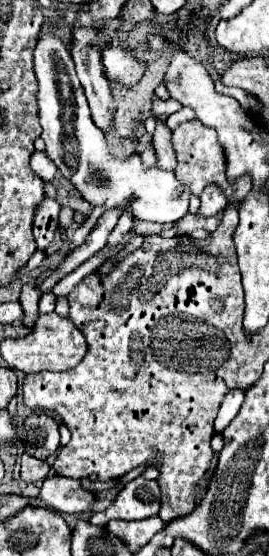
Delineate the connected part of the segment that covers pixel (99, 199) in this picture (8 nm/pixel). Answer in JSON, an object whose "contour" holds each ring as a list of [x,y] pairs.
{"contour":[[[53,32],[41,34],[37,40],[37,46],[33,50],[33,70],[35,78],[39,84],[37,90],[37,106],[39,106],[39,122],[43,126],[43,140],[45,140],[45,154],[53,164],[59,168],[61,176],[81,194],[85,202],[91,206],[103,206],[105,210],[129,210],[133,220],[145,220],[145,222],[159,222],[159,224],[175,224],[187,214],[187,186],[183,186],[171,170],[161,170],[159,166],[145,166],[141,162],[139,154],[127,156],[127,158],[115,158],[109,152],[105,134],[93,124],[91,114],[89,114],[89,104],[85,100],[85,92],[81,88],[81,82],[75,74],[75,64],[73,58],[63,44],[61,38],[57,38]]]}

